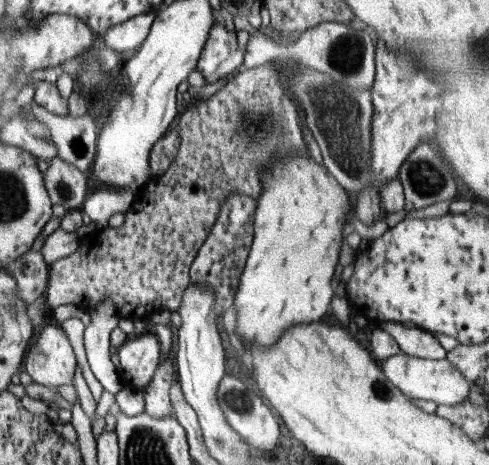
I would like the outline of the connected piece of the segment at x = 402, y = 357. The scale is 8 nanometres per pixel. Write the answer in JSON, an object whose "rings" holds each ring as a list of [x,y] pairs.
{"rings":[[[400,350],[386,360],[380,362],[383,373],[410,398],[429,400],[437,405],[454,406],[464,402],[470,394],[470,386],[462,373],[446,359],[432,360],[410,356]]]}

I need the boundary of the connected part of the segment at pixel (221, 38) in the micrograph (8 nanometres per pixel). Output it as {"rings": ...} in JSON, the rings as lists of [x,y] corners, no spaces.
{"rings":[[[218,17],[202,48],[196,71],[203,74],[206,84],[213,84],[235,72],[243,65],[244,58],[245,52],[238,47],[236,32],[228,30]]]}

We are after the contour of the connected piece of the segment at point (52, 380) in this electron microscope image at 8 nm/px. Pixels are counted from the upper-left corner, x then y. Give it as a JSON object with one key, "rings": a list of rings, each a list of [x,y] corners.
{"rings":[[[51,323],[36,332],[32,338],[23,365],[33,382],[44,386],[74,384],[76,354],[60,324]]]}

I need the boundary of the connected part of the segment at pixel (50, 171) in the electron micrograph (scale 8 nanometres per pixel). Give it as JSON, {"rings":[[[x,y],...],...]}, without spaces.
{"rings":[[[52,158],[48,163],[48,169],[44,172],[44,188],[48,190],[48,196],[52,204],[60,204],[67,210],[77,210],[86,200],[86,190],[88,190],[88,173],[83,173],[72,164],[66,163],[62,158]]]}

